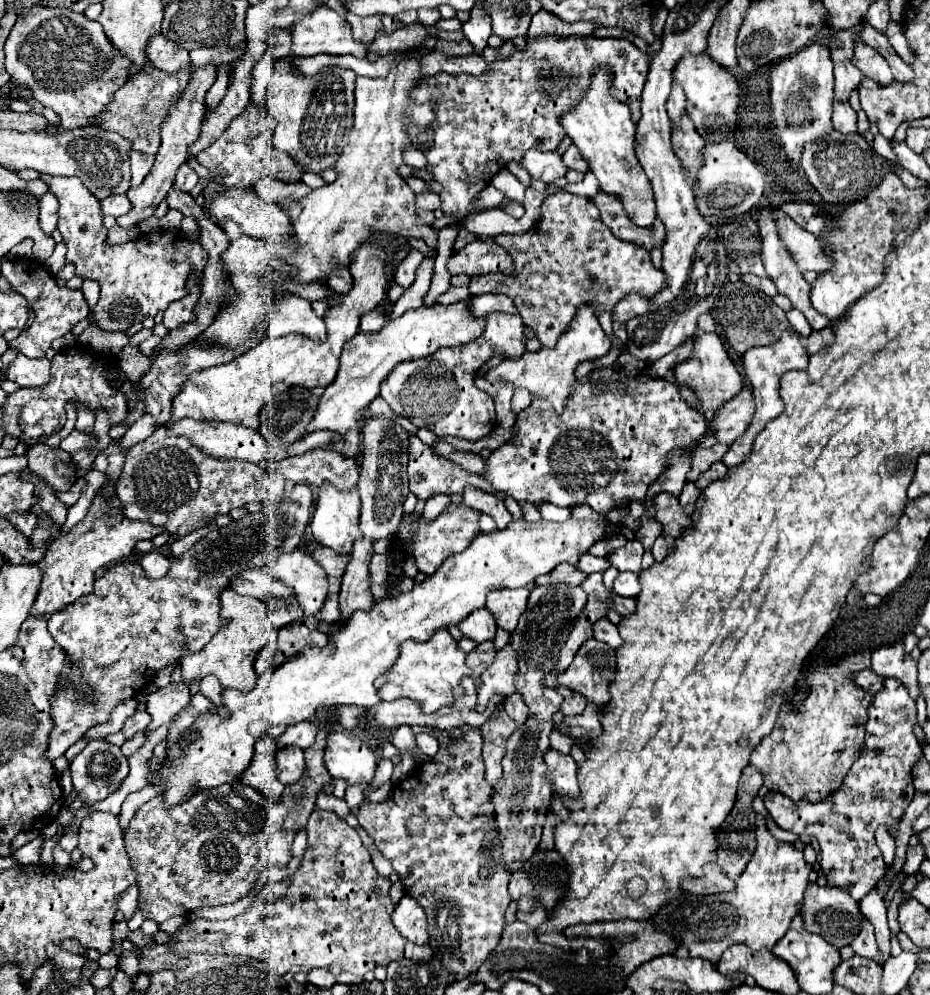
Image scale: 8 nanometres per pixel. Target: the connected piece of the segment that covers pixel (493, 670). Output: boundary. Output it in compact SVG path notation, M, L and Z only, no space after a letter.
M508 642L502 650L498 650L494 664L490 664L488 670L484 670L484 674L480 676L480 680L482 680L482 684L478 688L478 708L480 708L480 712L486 708L488 700L494 694L510 696L510 694L516 692L516 688L514 688L514 676L516 674L518 674L516 650Z

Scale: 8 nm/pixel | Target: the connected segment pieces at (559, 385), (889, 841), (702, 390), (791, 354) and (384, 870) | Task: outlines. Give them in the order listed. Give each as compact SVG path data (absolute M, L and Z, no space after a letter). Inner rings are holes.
M582 306L570 328L560 336L560 340L556 342L554 348L540 348L536 352L524 352L518 360L504 360L500 362L496 368L492 368L486 374L488 382L506 382L512 384L514 388L522 386L526 388L530 394L536 394L538 398L550 400L556 408L556 412L562 412L566 406L566 400L570 398L572 392L572 384L576 382L576 368L586 362L586 360L596 360L602 358L610 352L610 338L604 334L604 330L598 324L598 318L594 314L592 306Z
M880 828L878 830L878 834L876 834L876 842L878 842L878 846L880 846L880 850L882 850L882 856L884 856L884 860L894 860L894 838L884 830L884 828Z
M700 332L698 336L694 336L694 350L692 350L692 358L688 358L686 362L678 364L674 368L676 372L676 384L684 386L684 388L692 388L694 396L700 400L702 404L702 414L706 418L706 432L710 432L710 424L714 420L714 416L718 414L720 406L724 402L728 402L732 396L736 396L742 390L742 378L738 374L738 370L734 368L732 360L728 358L726 348L722 346L722 340L718 338L716 332Z
M784 330L782 338L776 342L776 344L770 344L770 346L762 346L762 348L750 348L744 356L742 356L742 362L744 362L744 370L746 370L746 376L752 384L752 390L754 390L754 398L756 398L756 414L750 422L750 426L746 428L746 432L742 434L742 438L738 438L730 450L726 452L726 456L722 458L722 462L730 468L730 466L736 466L740 464L752 450L752 442L756 438L756 434L776 416L780 416L784 412L784 402L780 398L780 378L784 372L790 372L790 370L802 370L808 366L808 352L804 350L804 346L800 344L800 334L798 332L792 332L792 330Z
M377 848L371 851L370 854L372 862L378 873L382 876L389 877L393 872L392 864L382 856L382 853Z

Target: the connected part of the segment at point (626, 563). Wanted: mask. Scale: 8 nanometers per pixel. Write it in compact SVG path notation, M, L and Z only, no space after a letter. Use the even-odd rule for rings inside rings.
M632 540L632 542L628 542L624 548L618 548L616 552L612 552L612 554L608 556L608 560L610 560L610 564L616 566L620 572L628 570L628 572L636 572L636 574L638 574L638 572L642 570L642 566L640 566L642 554L644 554L642 544L640 544L638 540Z

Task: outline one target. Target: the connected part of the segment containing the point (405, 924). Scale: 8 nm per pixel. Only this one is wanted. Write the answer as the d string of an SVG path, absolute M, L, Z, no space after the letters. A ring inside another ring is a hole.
M408 894L400 898L392 912L392 922L400 930L402 936L406 936L410 942L422 946L428 942L428 930L426 930L426 914L422 906Z

